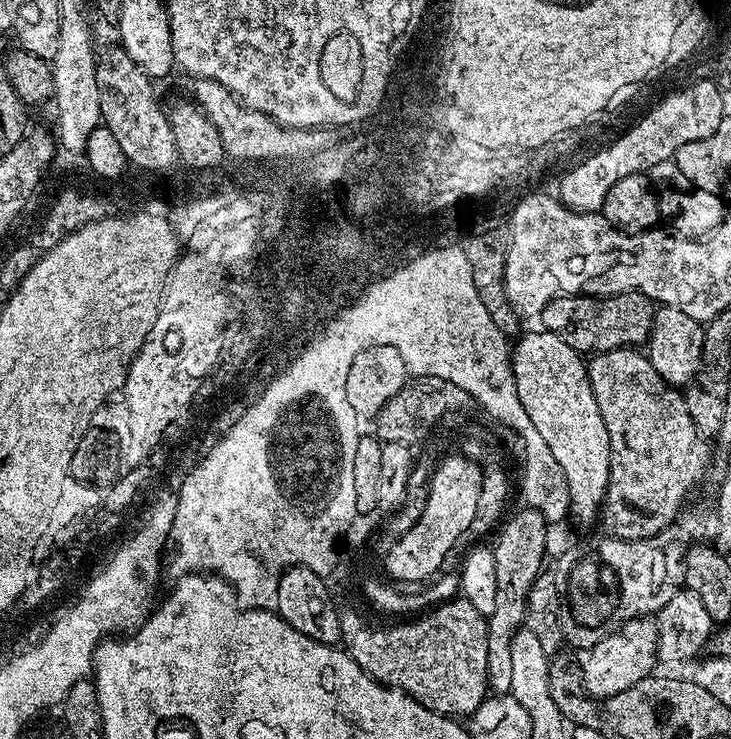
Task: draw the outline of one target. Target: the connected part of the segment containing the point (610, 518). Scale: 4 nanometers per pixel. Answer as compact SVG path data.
M619 348L597 352L587 361L587 365L588 381L594 390L598 410L602 410L606 434L610 434L610 478L604 495L602 521L615 539L645 540L661 532L680 515L688 491L700 479L705 479L710 467L709 441L694 426L683 395L660 377L643 351Z

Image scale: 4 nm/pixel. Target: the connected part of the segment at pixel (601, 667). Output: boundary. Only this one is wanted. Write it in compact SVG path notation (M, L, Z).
M641 618L626 622L617 632L602 638L602 642L587 649L585 656L588 657L583 657L582 667L584 688L588 691L589 697L622 694L622 690L630 690L634 682L642 682L642 678L653 675L655 668L652 667L657 667L658 664L656 647L659 637L657 621L652 618Z

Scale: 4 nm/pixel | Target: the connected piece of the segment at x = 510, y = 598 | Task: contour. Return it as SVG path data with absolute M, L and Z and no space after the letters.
M530 507L517 516L509 515L499 529L500 537L492 548L494 554L494 574L498 578L498 591L494 601L494 614L486 619L488 622L488 642L486 648L486 670L488 686L493 693L511 693L510 678L512 677L512 655L510 642L519 628L525 627L528 615L528 595L533 582L539 578L544 564L544 551L548 548L548 529L550 524L542 514Z

